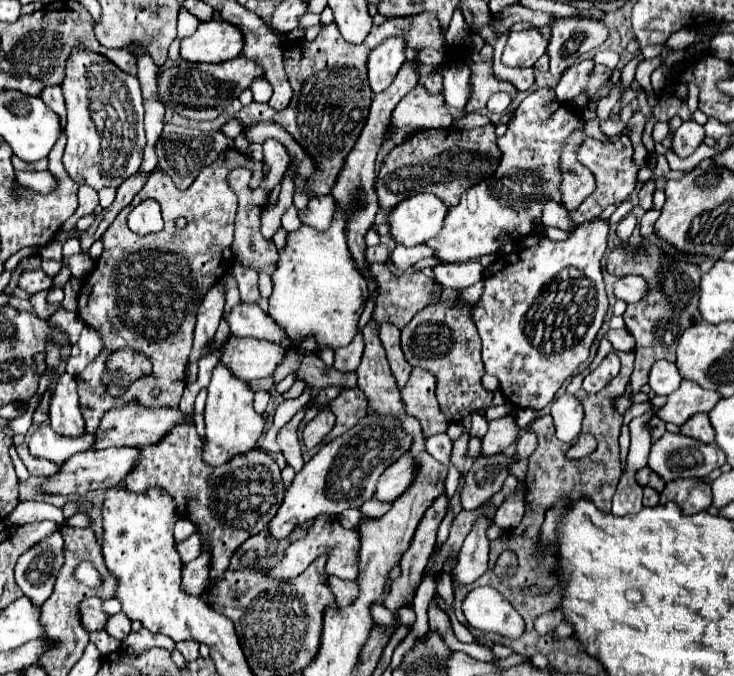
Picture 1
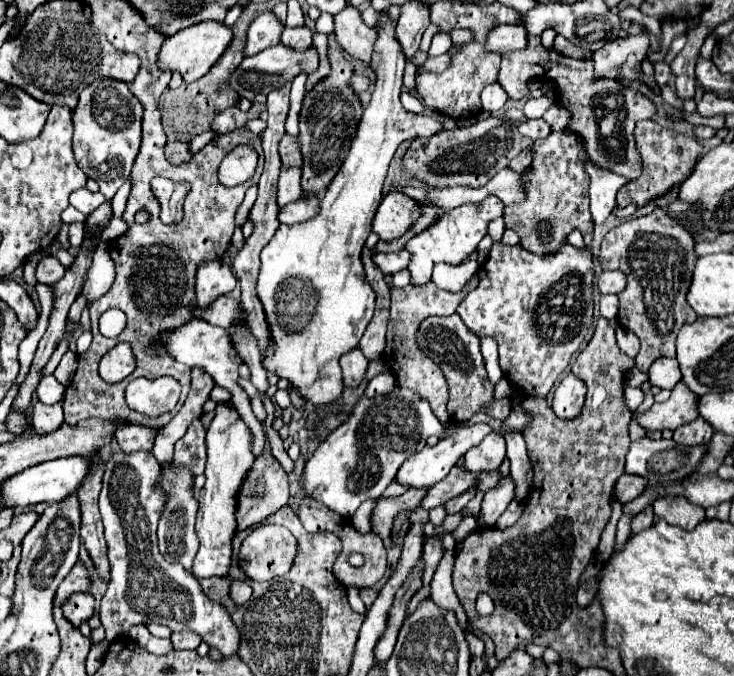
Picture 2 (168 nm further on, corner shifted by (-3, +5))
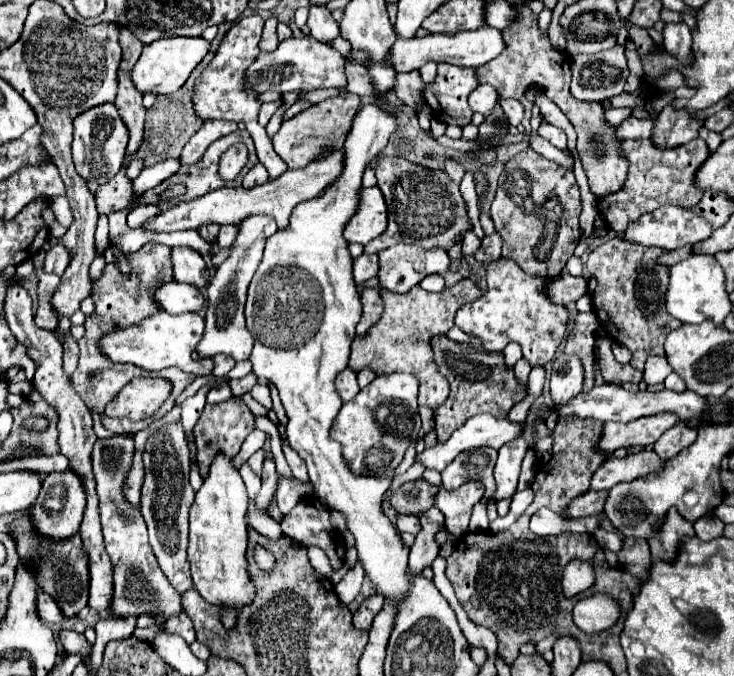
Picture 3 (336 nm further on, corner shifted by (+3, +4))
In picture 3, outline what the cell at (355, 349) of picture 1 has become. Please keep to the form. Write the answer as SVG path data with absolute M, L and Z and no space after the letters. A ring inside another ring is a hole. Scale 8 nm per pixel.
M350 368L342 370L338 376L336 376L336 392L340 394L340 400L342 402L348 402L356 396L358 392L358 382L356 382L356 372L352 372Z

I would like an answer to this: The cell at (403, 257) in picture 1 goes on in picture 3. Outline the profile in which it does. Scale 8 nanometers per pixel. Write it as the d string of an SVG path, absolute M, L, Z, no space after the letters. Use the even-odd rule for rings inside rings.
M362 254L354 260L354 282L362 284L378 274L378 258L374 254Z

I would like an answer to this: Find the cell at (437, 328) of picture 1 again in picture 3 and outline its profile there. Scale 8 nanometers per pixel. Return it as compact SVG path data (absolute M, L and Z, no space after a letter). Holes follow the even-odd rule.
M434 336L432 348L440 374L446 376L446 380L450 382L450 396L434 412L438 442L450 438L456 428L460 428L468 418L476 414L492 414L498 418L506 418L510 408L526 398L526 386L518 384L514 370L508 368L504 362L504 354L474 350L468 344L452 342L446 336Z

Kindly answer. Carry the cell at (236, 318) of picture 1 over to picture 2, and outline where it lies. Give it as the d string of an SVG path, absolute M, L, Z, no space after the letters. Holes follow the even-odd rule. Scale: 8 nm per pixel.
M226 295L226 297L216 299L214 303L210 303L206 309L196 307L194 315L212 325L228 329L228 327L232 327L232 323L236 323L236 319L240 319L240 315L244 315L244 307L240 307L238 299L234 299L232 295Z

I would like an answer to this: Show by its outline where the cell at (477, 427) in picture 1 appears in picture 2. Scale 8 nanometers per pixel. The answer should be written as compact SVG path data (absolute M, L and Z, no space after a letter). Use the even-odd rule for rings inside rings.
M476 423L476 425L472 425L472 427L460 427L456 433L452 433L450 437L444 437L444 439L440 439L438 441L438 445L434 445L434 447L424 447L424 451L418 451L416 455L410 455L404 463L402 463L402 467L400 467L400 471L396 473L396 483L400 483L400 485L406 485L408 489L420 489L420 487L430 487L430 485L434 485L434 483L438 483L440 479L444 479L446 475L448 475L448 471L456 465L456 461L458 461L458 457L462 457L470 447L474 447L474 445L478 445L488 433L490 433L492 429L490 429L490 425L486 425L486 423Z

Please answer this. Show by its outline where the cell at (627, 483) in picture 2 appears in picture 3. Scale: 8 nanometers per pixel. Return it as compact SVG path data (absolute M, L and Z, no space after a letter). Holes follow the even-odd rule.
M584 492L568 504L568 510L562 514L564 518L584 518L584 516L600 516L604 500L608 492Z

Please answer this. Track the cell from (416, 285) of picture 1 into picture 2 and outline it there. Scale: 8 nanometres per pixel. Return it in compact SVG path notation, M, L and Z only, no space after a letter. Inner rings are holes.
M472 277L466 287L458 293L448 293L440 287L436 287L432 281L426 283L424 287L416 287L416 285L406 285L406 287L394 287L390 289L392 293L392 307L390 307L390 321L388 321L388 335L386 335L386 351L384 351L384 363L394 371L396 381L400 387L412 389L416 391L416 395L420 399L426 399L434 411L434 415L438 417L440 423L448 423L450 417L446 413L446 401L448 401L448 387L446 387L446 379L444 373L440 371L440 367L432 361L426 359L414 339L414 333L418 329L418 325L422 323L422 319L430 317L430 315L452 315L456 313L456 307L464 301L464 297L478 285L478 277Z

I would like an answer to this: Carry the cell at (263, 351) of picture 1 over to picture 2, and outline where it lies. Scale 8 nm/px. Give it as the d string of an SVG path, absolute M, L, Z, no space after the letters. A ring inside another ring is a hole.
M194 319L190 321L188 325L172 331L172 333L166 333L162 337L162 345L156 345L152 347L150 351L158 351L158 349L164 349L168 355L172 355L176 361L188 365L188 367L202 367L206 373L212 375L214 383L228 389L232 393L232 405L236 405L238 413L244 415L244 419L248 421L248 427L252 429L254 433L254 445L252 445L252 451L254 455L262 453L264 449L264 443L266 443L266 437L264 437L264 427L262 423L254 417L252 409L250 409L250 397L246 397L246 391L238 385L238 367L244 363L240 359L240 355L236 355L236 349L232 347L232 339L228 339L228 329L222 329L222 327L212 327L210 323L204 323L204 319Z

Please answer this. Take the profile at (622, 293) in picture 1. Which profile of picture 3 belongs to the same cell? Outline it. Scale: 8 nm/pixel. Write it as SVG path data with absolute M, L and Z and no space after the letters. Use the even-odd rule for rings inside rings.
M568 272L560 278L556 278L552 284L546 284L544 292L552 296L554 304L570 304L576 302L580 296L586 294L588 282L584 278L574 278Z

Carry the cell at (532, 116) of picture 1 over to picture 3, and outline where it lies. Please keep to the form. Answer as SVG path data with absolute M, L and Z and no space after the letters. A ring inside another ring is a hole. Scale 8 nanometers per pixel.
M396 244L378 254L380 288L388 292L408 292L424 276L440 274L448 268L448 252L442 248L424 250L416 244Z

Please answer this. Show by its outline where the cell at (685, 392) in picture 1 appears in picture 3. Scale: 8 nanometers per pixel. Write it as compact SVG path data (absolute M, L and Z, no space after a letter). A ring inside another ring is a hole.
M662 412L656 416L638 418L634 422L606 422L602 436L598 440L598 450L606 456L614 454L618 448L630 448L630 446L648 446L654 444L662 432L672 428L678 422L678 416L670 412Z

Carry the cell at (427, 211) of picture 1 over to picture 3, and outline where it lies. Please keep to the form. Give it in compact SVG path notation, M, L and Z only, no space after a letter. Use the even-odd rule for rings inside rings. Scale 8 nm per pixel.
M362 188L360 192L360 206L358 214L350 218L346 224L346 242L366 244L378 238L386 230L386 204L382 192L374 188Z

